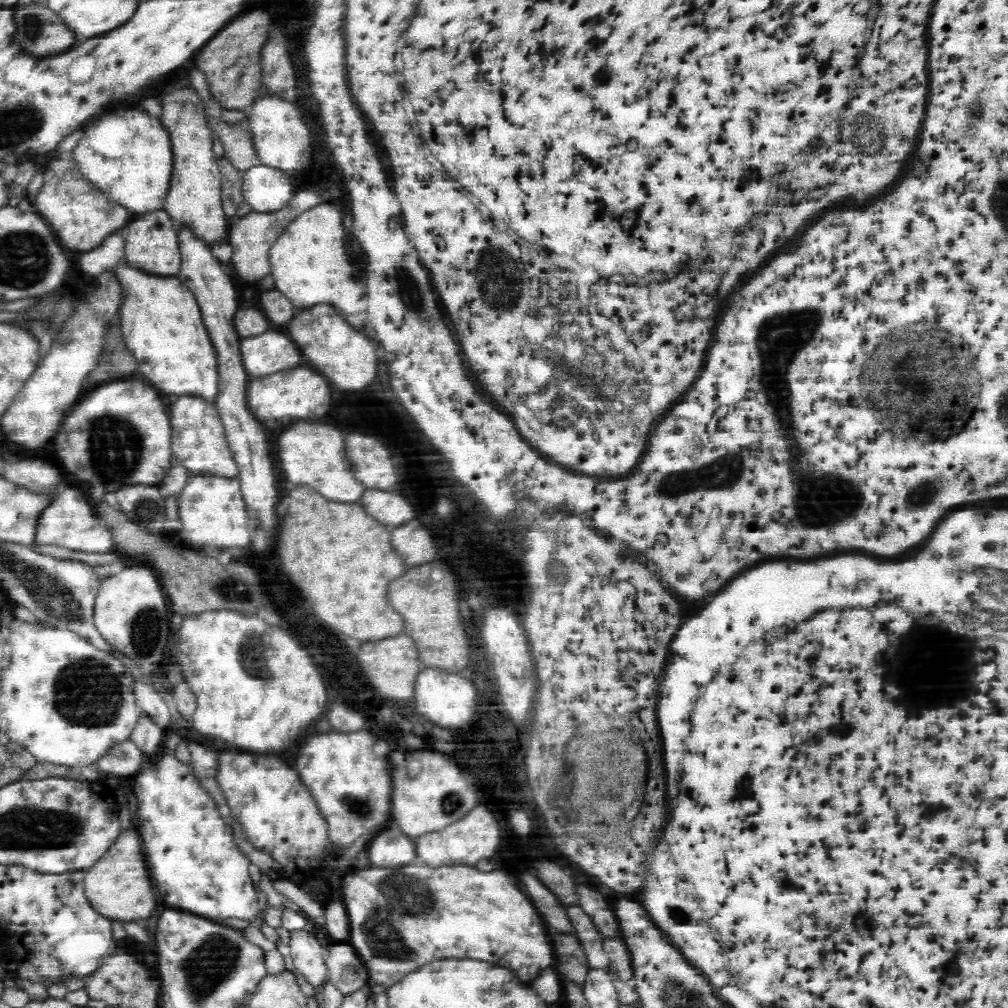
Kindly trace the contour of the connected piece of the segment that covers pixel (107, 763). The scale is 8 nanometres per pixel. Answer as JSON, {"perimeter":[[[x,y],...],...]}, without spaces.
{"perimeter":[[[131,739],[114,745],[106,754],[97,760],[96,767],[102,772],[110,772],[116,776],[132,776],[140,772],[144,753],[140,751]]]}

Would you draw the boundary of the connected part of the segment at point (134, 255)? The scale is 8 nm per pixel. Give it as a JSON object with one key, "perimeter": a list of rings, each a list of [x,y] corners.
{"perimeter":[[[162,208],[148,214],[140,215],[138,220],[132,220],[124,227],[126,246],[124,260],[134,268],[156,276],[174,277],[179,274],[181,254],[179,251],[179,236],[177,226],[172,223],[170,215]]]}

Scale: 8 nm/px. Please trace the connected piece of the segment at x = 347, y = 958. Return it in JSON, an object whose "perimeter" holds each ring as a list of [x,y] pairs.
{"perimeter":[[[349,942],[331,943],[324,957],[327,978],[341,994],[350,994],[368,984],[370,979],[366,966]]]}

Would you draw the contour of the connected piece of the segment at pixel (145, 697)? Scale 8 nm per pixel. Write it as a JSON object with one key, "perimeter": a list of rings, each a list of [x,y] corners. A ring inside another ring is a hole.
{"perimeter":[[[135,681],[133,692],[140,712],[150,718],[154,724],[166,729],[170,722],[170,711],[156,689],[148,681]]]}

